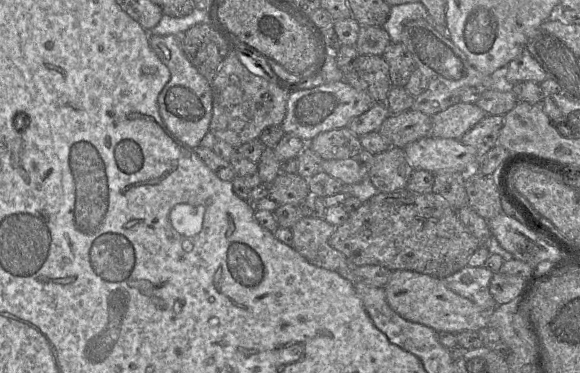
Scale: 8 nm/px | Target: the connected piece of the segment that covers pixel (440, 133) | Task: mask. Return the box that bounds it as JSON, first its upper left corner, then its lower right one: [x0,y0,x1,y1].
[430,102,487,139]

